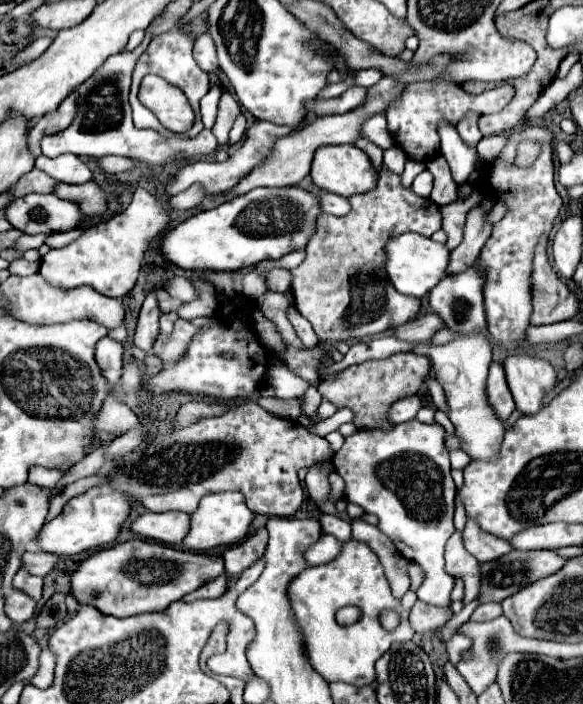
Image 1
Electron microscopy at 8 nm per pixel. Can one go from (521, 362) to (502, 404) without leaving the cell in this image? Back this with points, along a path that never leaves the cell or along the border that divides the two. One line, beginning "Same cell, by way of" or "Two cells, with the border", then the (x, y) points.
Two cells, with the border (502, 363), (505, 372), (505, 379), (507, 380), (507, 385), (511, 390), (511, 395), (513, 396), (516, 409)

